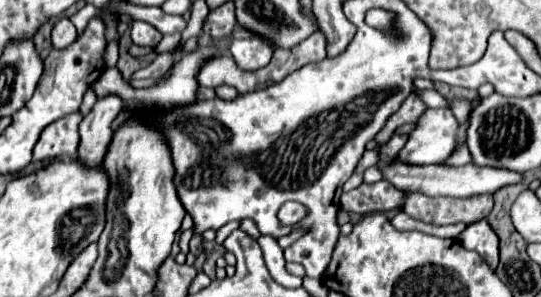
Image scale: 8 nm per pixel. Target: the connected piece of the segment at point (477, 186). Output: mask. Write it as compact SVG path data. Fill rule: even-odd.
M389 162L387 166L381 166L381 172L383 172L383 178L389 180L397 190L407 190L407 192L421 190L423 194L429 194L429 196L451 196L451 198L467 198L473 194L493 194L501 186L521 180L521 174L513 174L511 170L497 170L487 166L481 168L475 164L453 168L453 166L439 166L439 164L405 166L401 162Z

